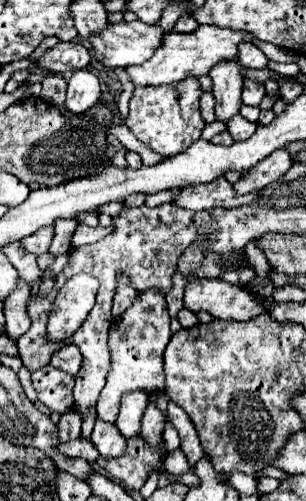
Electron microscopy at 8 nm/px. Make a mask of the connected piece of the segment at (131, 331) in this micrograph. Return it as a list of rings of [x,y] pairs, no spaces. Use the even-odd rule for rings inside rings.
[[[144,290],[142,294],[136,296],[134,304],[122,314],[122,320],[112,324],[110,328],[110,354],[112,354],[112,368],[108,372],[106,386],[100,394],[100,400],[96,404],[98,416],[104,422],[114,422],[118,416],[118,406],[120,398],[126,392],[142,390],[142,392],[156,392],[164,390],[164,364],[162,364],[162,354],[172,338],[170,330],[170,314],[168,314],[168,304],[166,304],[166,294],[152,290]]]

